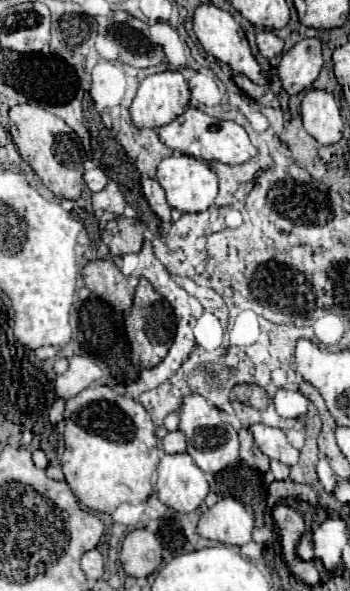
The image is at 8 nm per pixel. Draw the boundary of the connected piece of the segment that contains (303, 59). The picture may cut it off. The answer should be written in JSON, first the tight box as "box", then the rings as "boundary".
{"box":[278,38,324,94],"boundary":[[[318,38],[300,40],[294,48],[290,48],[280,64],[278,76],[286,94],[298,94],[306,90],[320,74],[324,60],[322,60],[322,46]]]}

